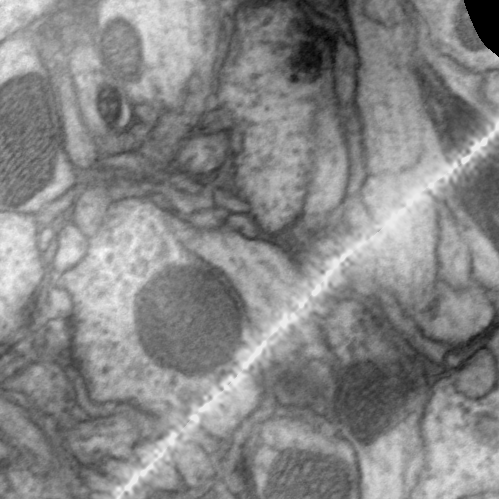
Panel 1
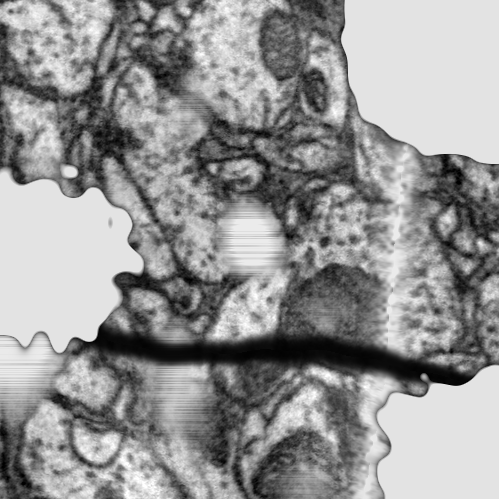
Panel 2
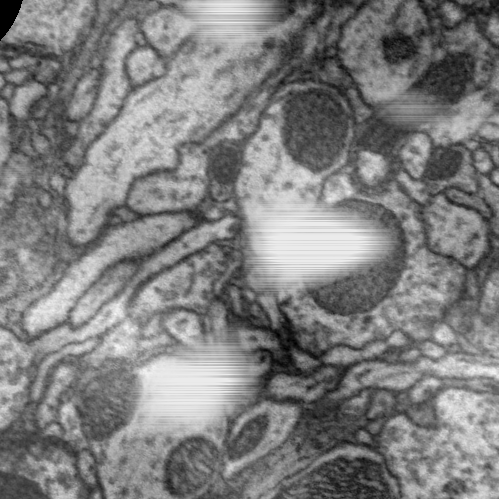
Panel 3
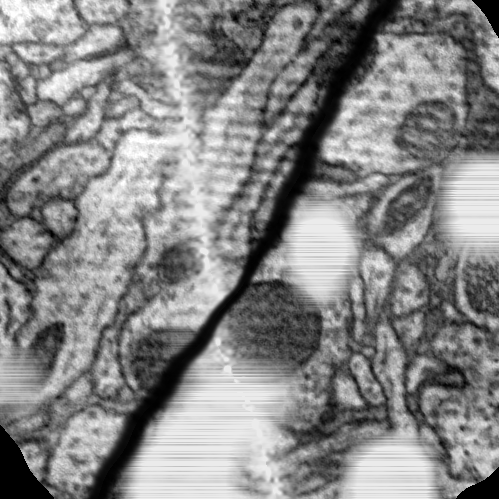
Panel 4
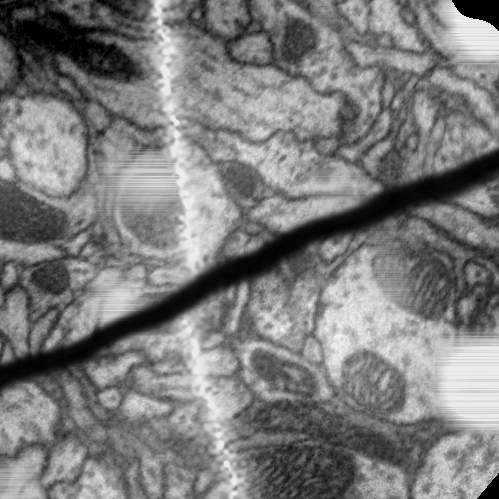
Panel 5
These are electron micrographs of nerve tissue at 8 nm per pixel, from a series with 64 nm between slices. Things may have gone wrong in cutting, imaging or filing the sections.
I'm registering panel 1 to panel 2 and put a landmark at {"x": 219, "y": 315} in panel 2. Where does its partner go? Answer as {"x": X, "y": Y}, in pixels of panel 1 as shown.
{"x": 286, "y": 258}

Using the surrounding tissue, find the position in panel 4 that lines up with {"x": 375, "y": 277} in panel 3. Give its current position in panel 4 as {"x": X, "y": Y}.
{"x": 290, "y": 351}

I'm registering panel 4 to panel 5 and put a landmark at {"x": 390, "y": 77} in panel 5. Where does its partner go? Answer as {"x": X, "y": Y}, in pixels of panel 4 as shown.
{"x": 118, "y": 97}

